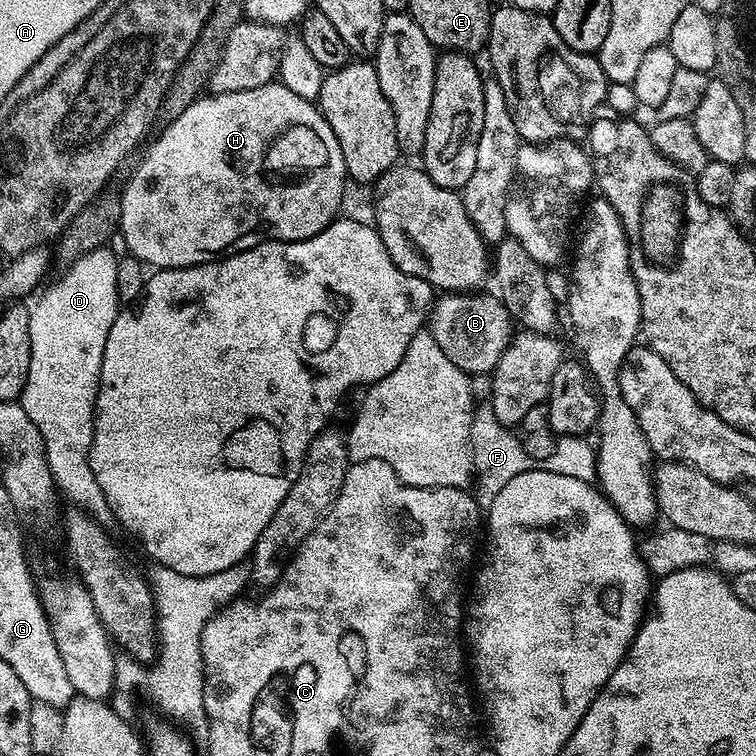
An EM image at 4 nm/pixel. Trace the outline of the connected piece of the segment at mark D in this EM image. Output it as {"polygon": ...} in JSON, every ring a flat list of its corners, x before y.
{"polygon":[[108,246,90,250,69,263,63,270,64,277,53,288,43,289,44,297,30,308,30,370,26,378,24,393,18,403,30,414,30,422,38,426,38,434,44,439,46,462,50,466,50,474,54,478,57,489,72,499,77,508,83,508,93,520,108,526,114,517,106,498,102,494,102,486,94,478,94,470,90,470,90,446,92,445,92,422,96,414,96,392,100,388,100,367,102,354,106,350,106,338,110,334,110,326,114,326,114,318,121,307,119,294,116,292,118,256]]}

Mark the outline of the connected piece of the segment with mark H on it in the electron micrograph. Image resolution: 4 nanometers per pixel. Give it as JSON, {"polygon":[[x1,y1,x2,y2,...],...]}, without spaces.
{"polygon":[[273,82,266,86,258,86,254,90,241,92,217,92,204,94,197,98,178,118,167,121,164,133,147,145,148,153,144,161,136,168,136,173,128,180,124,192,119,193,121,218,118,231,125,236,126,246,131,255,137,257,144,266,153,269,189,268,195,264,208,264,211,260,253,248,264,240,305,240,318,234,337,219,342,202,343,184,348,171,342,158,342,150,338,146,338,138,334,138,334,130,330,130,330,122,321,114,313,101,299,97,288,90,281,82]]}

